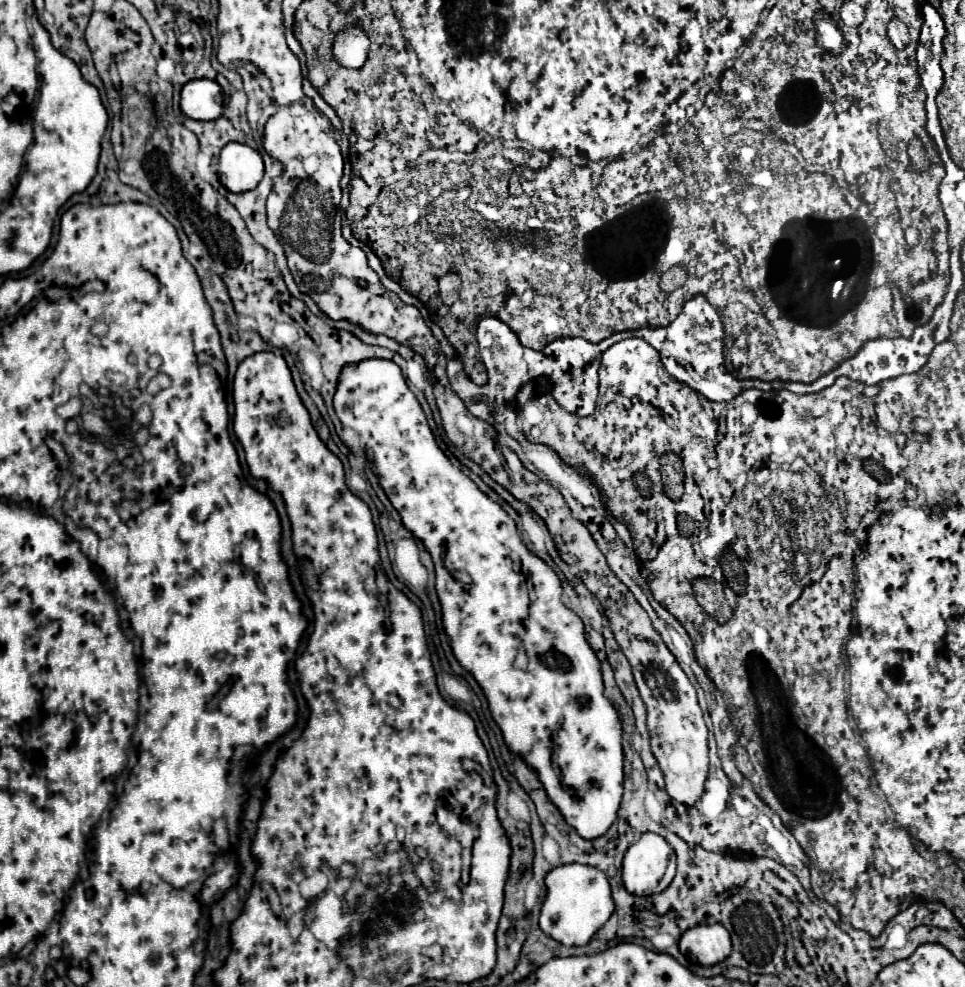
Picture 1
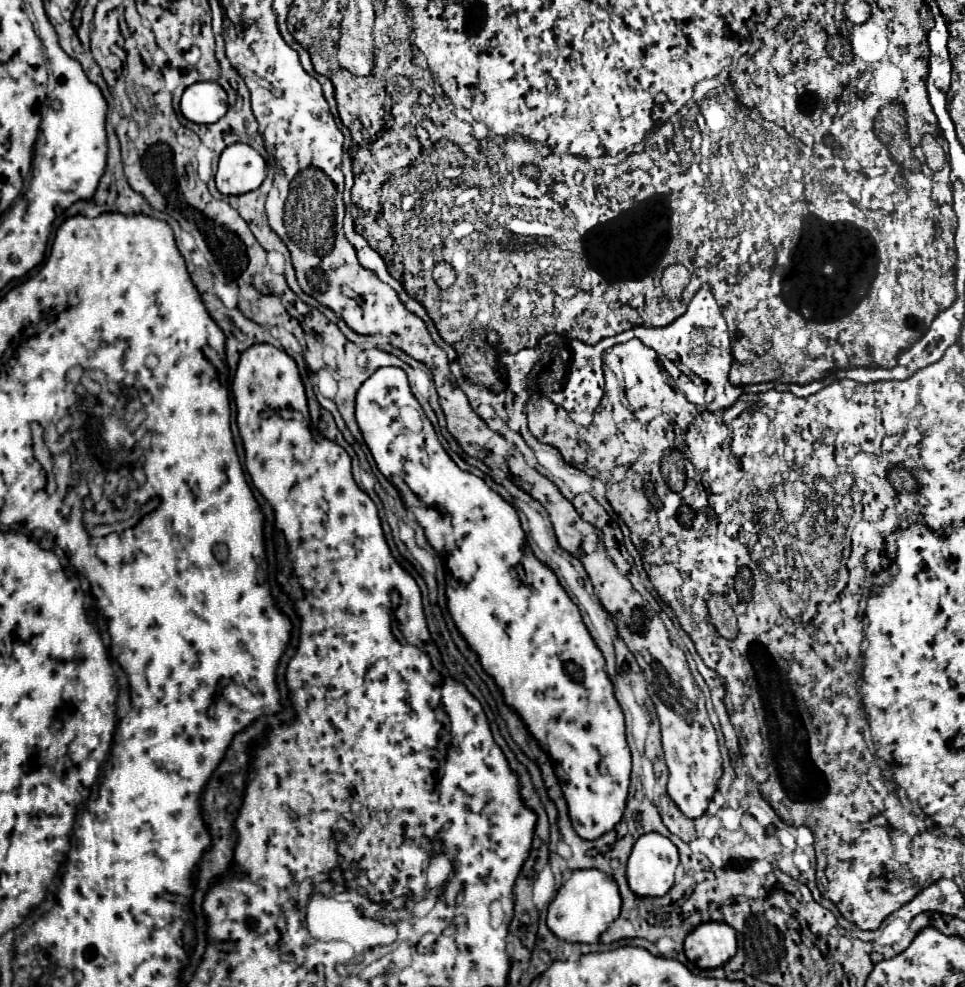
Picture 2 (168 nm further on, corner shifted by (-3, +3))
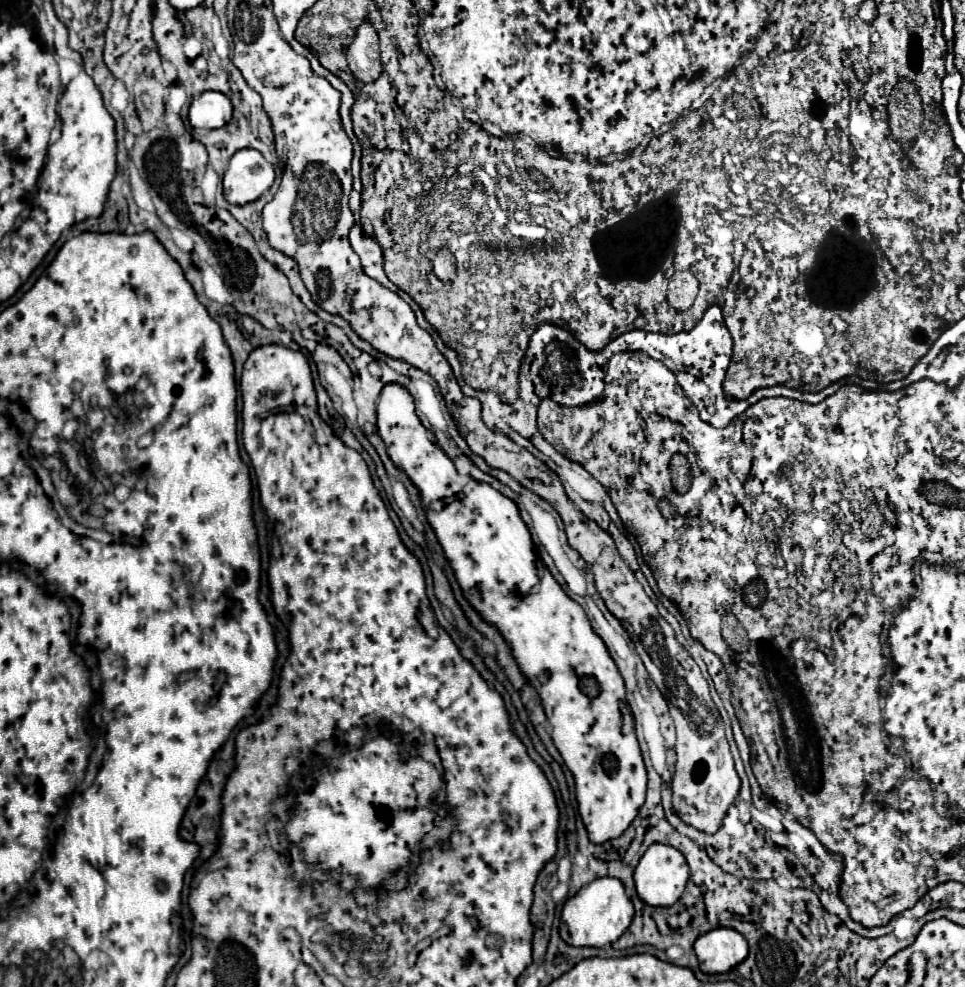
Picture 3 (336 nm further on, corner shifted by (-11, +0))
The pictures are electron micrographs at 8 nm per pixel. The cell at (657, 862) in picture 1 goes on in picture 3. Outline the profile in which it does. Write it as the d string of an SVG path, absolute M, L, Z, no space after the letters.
M651 844L647 848L647 852L641 856L637 868L635 868L635 886L637 886L637 894L643 902L651 904L651 906L671 906L675 904L683 890L685 884L689 880L689 866L685 862L685 856L667 844Z

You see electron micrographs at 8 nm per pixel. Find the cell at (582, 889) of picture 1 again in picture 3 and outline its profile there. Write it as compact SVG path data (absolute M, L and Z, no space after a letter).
M595 878L593 882L585 884L577 894L567 898L563 912L561 912L561 938L571 946L607 946L613 944L631 924L633 920L633 906L625 894L623 882L617 878Z

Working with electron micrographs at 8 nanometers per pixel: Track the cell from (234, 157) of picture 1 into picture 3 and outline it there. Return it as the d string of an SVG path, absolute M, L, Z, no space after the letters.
M239 150L223 176L223 194L229 204L249 204L257 200L275 180L273 166L259 154L259 150Z

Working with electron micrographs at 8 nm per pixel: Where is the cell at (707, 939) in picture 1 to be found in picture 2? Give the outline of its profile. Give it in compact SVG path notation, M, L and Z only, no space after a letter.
M701 923L685 939L685 955L699 969L725 965L737 951L735 929L727 923Z

